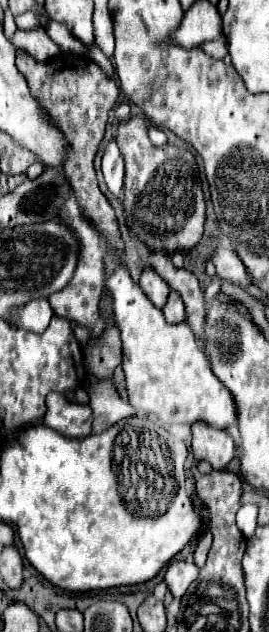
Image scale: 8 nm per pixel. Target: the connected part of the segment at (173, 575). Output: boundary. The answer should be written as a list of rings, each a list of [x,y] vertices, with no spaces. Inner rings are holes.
[[[173,561],[165,571],[165,583],[175,597],[183,597],[187,587],[197,579],[199,567],[193,561]]]

